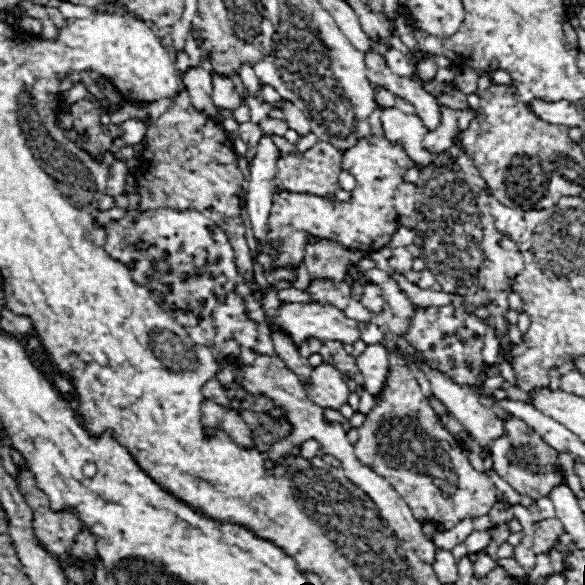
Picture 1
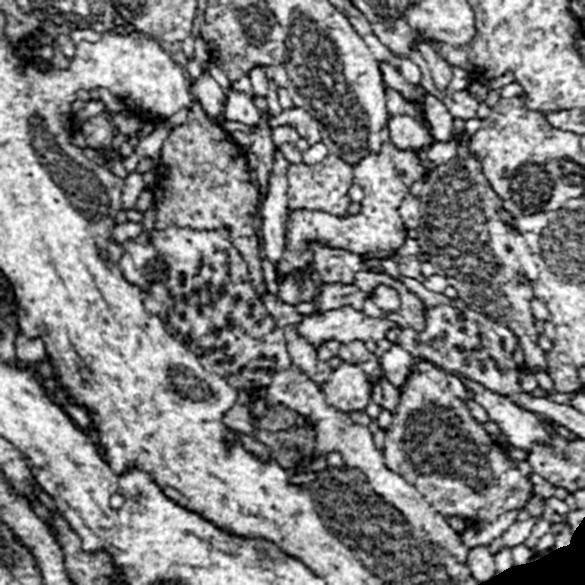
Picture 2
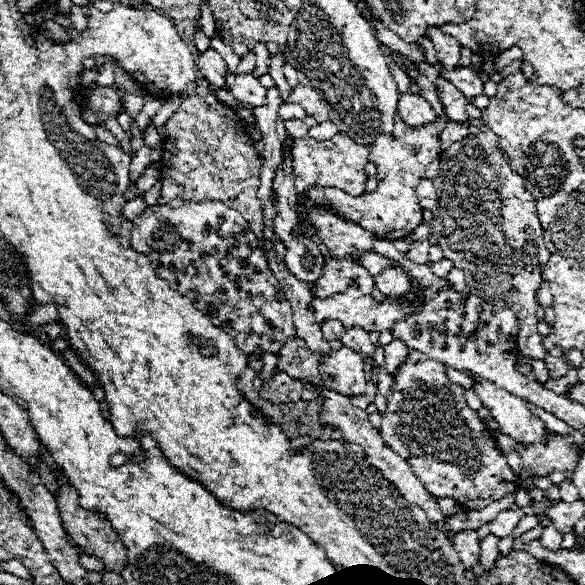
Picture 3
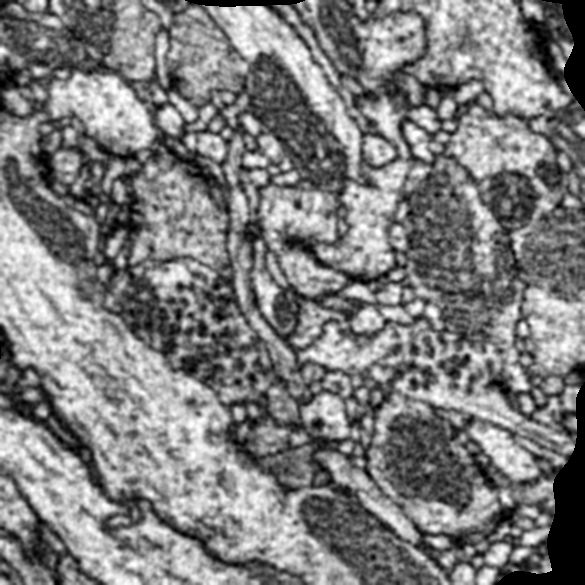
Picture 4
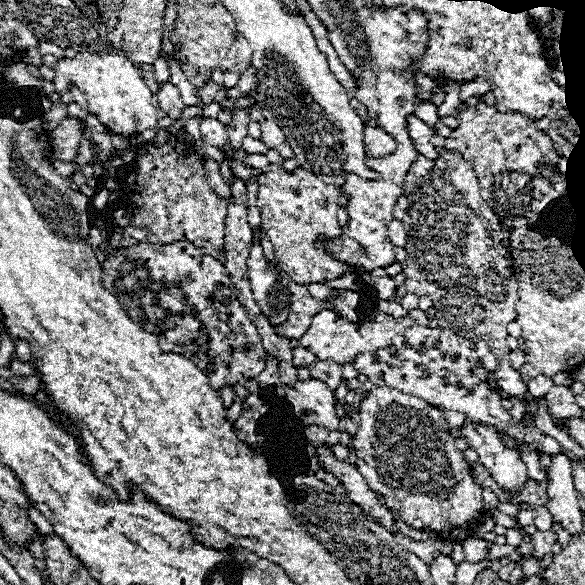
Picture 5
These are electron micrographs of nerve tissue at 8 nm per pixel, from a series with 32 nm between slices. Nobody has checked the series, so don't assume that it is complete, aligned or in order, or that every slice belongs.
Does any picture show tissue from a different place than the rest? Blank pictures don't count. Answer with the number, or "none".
none

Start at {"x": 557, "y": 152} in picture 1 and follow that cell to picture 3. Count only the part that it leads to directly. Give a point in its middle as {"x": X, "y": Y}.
{"x": 552, "y": 146}

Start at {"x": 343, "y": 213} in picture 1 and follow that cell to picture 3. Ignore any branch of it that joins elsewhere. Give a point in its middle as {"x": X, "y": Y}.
{"x": 392, "y": 213}

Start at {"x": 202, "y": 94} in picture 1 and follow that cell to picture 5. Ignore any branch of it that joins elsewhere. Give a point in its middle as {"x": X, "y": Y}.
{"x": 170, "y": 102}

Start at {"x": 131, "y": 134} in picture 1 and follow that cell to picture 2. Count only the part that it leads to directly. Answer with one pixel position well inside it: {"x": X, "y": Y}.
{"x": 149, "y": 146}

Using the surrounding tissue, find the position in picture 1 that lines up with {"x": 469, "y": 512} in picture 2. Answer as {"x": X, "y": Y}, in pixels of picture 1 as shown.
{"x": 434, "y": 510}

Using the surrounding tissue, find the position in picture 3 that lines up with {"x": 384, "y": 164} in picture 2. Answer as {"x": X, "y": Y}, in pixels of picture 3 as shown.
{"x": 398, "y": 143}

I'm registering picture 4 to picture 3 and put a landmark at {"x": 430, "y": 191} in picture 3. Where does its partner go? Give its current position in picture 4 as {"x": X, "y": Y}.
{"x": 400, "y": 231}

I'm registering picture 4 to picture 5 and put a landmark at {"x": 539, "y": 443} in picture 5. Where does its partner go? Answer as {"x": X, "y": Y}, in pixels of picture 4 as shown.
{"x": 552, "y": 442}

